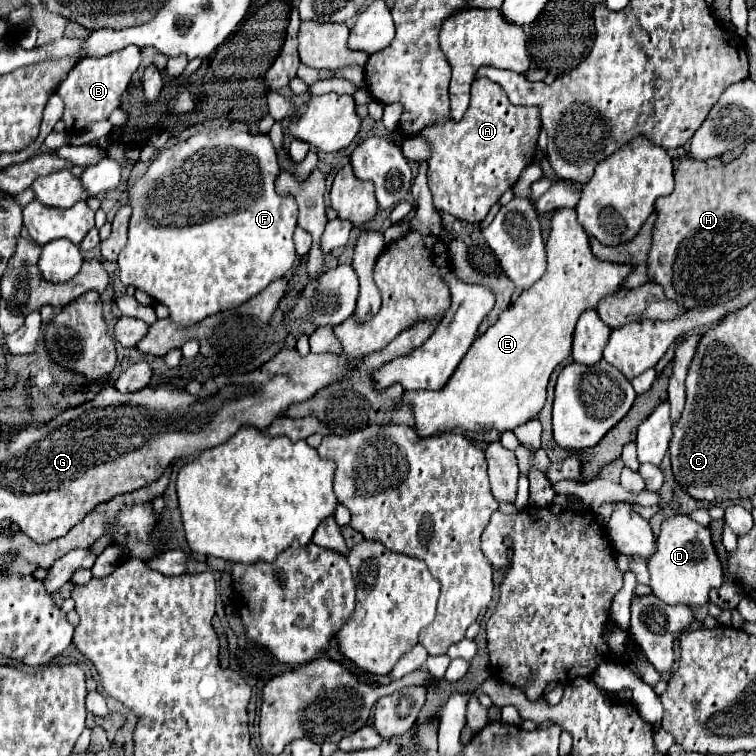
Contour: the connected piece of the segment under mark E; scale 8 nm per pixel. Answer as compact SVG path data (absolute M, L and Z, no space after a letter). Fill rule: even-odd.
M568 208L554 212L552 232L546 242L546 256L548 256L546 274L536 284L532 284L532 288L524 290L516 298L516 302L504 310L504 314L494 326L490 326L484 334L480 334L474 340L474 344L470 346L470 350L466 352L466 356L462 358L462 362L458 364L458 368L454 370L454 374L450 376L444 388L436 392L422 392L422 390L404 392L402 398L394 402L394 408L402 408L404 404L410 406L414 414L414 432L420 440L432 434L450 432L454 428L464 428L466 432L474 432L474 430L486 432L494 428L498 432L504 432L504 430L514 430L526 424L528 420L536 418L538 412L544 408L546 386L554 368L560 362L564 362L572 352L572 334L580 314L584 310L596 310L600 300L614 296L622 288L622 282L634 270L630 264L598 260L592 254L586 232L582 232L582 226L576 220L576 210L568 210Z

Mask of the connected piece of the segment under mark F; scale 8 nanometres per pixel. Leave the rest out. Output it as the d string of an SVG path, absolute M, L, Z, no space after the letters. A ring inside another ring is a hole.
M218 128L218 130L208 130L194 134L192 138L162 150L158 158L150 164L148 172L130 188L130 206L132 206L132 218L130 218L130 230L128 230L128 244L118 256L118 270L120 270L120 280L124 286L136 286L138 290L144 290L148 296L152 296L156 302L168 306L170 310L170 322L176 324L178 328L188 328L198 322L202 322L206 316L218 314L222 310L238 308L246 300L254 298L258 292L262 292L268 284L274 280L286 276L296 260L298 254L294 250L294 230L296 230L296 216L298 208L292 198L282 198L274 190L274 178L278 174L278 160L274 146L266 134L250 134L250 132L240 132L234 128Z

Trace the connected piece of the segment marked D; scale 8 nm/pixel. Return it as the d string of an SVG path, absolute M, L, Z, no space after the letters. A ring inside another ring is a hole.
M672 516L664 520L656 544L658 552L652 560L648 560L652 578L650 588L654 590L654 596L664 600L666 604L686 604L690 608L702 606L708 602L708 592L722 586L724 570L712 546L712 534L690 516Z

